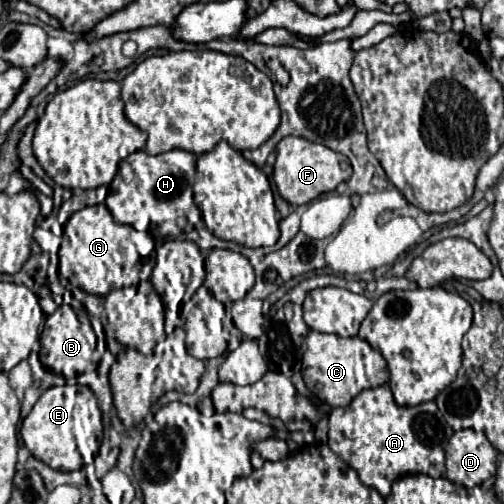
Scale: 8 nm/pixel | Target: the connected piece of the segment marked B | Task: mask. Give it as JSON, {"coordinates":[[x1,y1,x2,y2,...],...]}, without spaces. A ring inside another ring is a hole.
{"coordinates":[[62,304,57,307,53,315,47,317,43,333,40,334,41,350,39,359,41,363,51,369,53,373,63,375,65,379,75,379,81,373,89,373,97,369,97,363,93,361,92,355,96,346,96,335,93,331,87,314,82,314,82,321,70,305]]}

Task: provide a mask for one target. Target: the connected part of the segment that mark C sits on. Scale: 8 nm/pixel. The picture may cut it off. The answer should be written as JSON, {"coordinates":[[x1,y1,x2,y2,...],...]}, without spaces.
{"coordinates":[[309,331,305,345,307,349,303,353,301,367,303,381,307,389,329,407,347,407,363,389,371,389,389,381,389,369,383,355,359,337,339,337]]}

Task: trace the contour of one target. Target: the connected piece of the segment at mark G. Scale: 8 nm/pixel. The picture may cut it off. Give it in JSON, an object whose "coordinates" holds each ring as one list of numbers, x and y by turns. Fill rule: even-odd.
{"coordinates":[[101,203,73,213,63,227,59,274,87,293,107,295,113,289,138,285,140,278,137,275,143,269,147,277,149,269,153,267,153,251,155,242,149,231,139,232,129,225,115,223,107,205]]}

